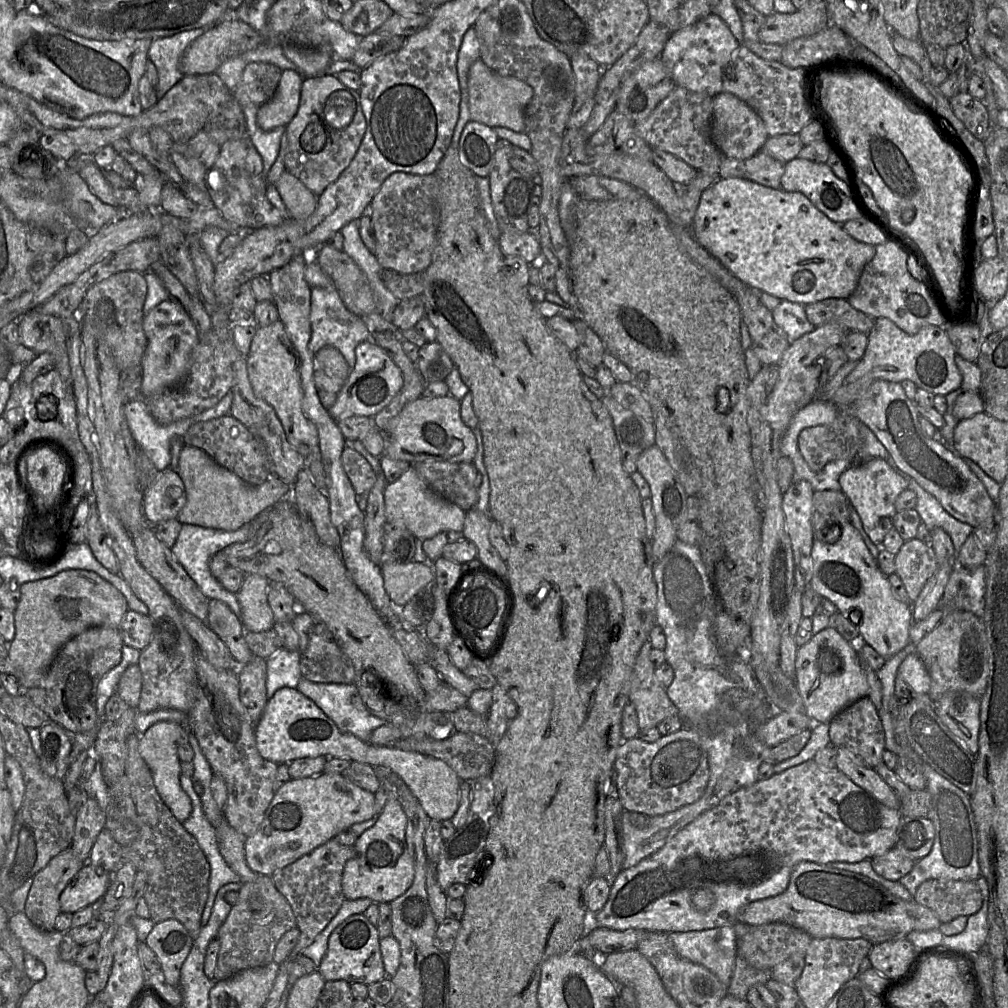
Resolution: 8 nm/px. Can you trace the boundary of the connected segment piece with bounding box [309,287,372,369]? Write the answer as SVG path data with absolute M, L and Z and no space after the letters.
M311 288L311 339L309 341L310 351L316 355L318 350L324 346L336 347L344 356L350 369L356 362L356 346L366 340L372 339L362 317L352 313L344 304L336 288Z

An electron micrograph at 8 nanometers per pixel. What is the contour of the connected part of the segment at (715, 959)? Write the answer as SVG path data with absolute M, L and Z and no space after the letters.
M733 926L707 930L673 932L668 937L677 954L712 972L728 987L737 956L737 937Z

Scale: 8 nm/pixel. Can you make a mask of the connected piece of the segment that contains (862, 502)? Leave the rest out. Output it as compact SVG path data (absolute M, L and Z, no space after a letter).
M872 458L848 467L839 476L838 482L851 507L859 515L871 541L881 546L887 533L894 528L894 518L897 514L895 500L903 490L908 489L907 478L897 472L886 460Z

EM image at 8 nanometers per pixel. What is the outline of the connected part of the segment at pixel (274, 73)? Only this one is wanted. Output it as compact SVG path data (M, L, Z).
M251 62L242 74L242 81L245 91L257 105L261 105L270 100L275 94L283 71L269 63Z

